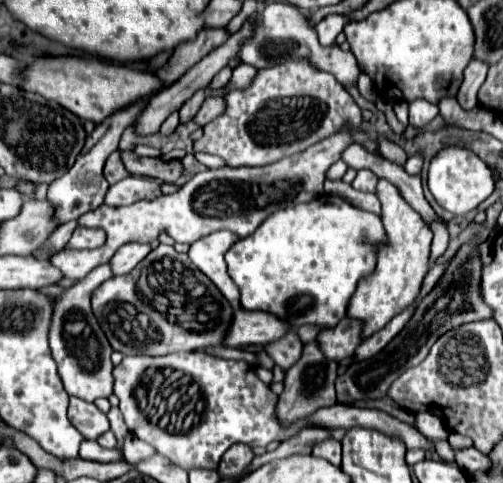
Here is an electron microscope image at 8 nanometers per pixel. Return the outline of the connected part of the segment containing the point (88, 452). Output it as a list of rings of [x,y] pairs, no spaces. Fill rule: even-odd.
[[[82,440],[82,446],[80,446],[80,450],[78,450],[78,456],[84,458],[84,460],[94,460],[94,462],[120,460],[120,452],[118,452],[118,450],[102,448],[96,440]]]

